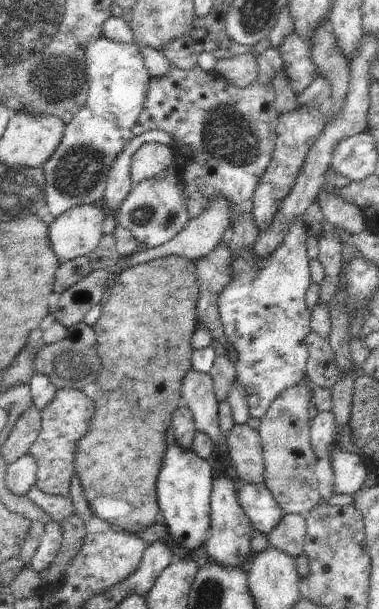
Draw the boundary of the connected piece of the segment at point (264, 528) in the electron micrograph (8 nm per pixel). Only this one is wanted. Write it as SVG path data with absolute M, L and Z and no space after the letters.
M246 484L238 494L238 501L253 529L264 535L268 535L283 518L281 507L263 484Z

